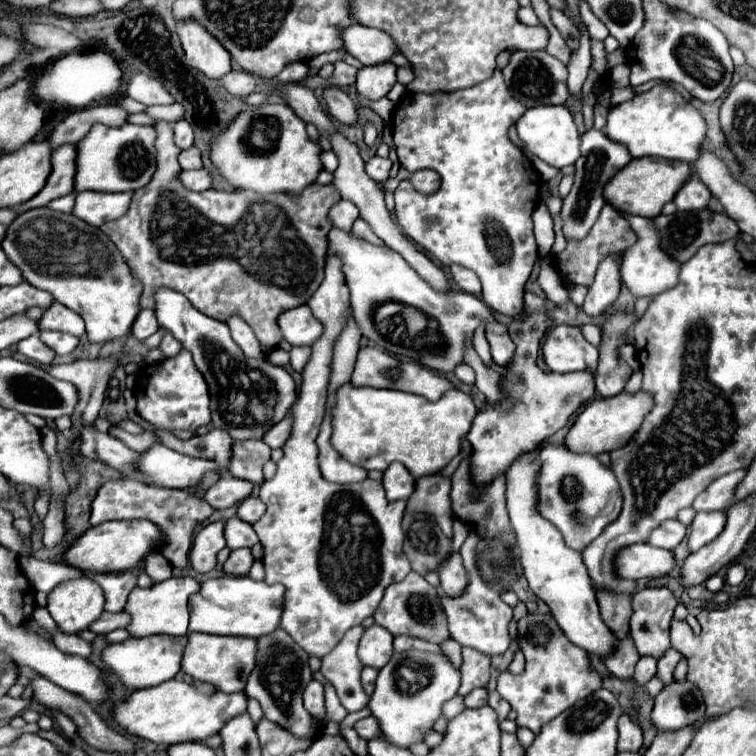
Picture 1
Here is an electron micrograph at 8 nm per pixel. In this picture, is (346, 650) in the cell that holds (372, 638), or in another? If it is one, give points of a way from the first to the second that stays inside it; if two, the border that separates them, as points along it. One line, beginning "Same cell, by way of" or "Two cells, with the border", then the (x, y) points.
Two cells, with the border (365, 629), (364, 633), (362, 634), (362, 637), (360, 638), (357, 649), (358, 658), (362, 661), (362, 664), (365, 667)

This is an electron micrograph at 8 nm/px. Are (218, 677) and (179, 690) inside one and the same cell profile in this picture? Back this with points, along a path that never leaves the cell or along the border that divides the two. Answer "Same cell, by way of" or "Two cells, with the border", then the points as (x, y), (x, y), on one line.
Two cells, with the border (193, 681), (211, 684), (211, 687), (216, 688), (216, 690), (219, 690), (220, 692), (225, 692), (226, 694), (244, 691)

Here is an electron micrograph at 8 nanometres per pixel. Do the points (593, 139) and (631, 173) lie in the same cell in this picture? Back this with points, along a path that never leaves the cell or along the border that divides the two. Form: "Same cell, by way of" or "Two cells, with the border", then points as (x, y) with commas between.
Two cells, with the border (607, 203), (602, 194), (604, 186), (612, 176), (616, 175), (618, 170), (624, 168), (633, 159)

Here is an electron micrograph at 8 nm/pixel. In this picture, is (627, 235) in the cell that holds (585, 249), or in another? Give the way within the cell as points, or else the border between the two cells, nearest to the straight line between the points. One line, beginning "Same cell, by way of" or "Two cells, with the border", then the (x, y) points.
Same cell, by way of (607, 236)

